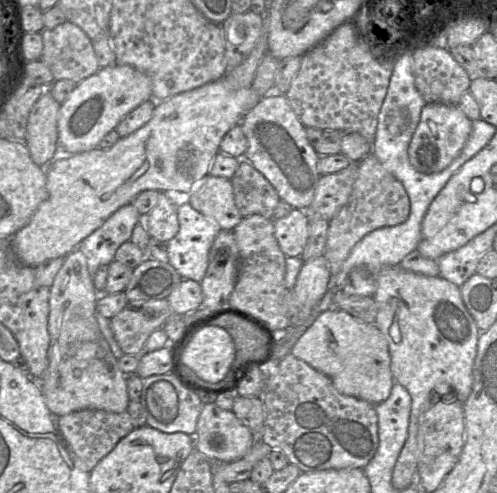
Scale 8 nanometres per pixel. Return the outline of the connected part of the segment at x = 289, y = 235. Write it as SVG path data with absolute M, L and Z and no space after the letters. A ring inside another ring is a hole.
M292 209L285 217L273 220L274 235L285 257L300 257L308 239L308 217L304 210Z

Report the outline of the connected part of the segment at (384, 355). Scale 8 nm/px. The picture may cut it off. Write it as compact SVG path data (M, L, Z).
M328 309L317 316L299 337L290 354L328 377L343 395L377 405L391 394L394 379L387 342L375 324L361 322L344 311Z

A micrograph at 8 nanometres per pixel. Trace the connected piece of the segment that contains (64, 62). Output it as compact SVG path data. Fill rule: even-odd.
M66 21L53 29L44 29L41 34L43 51L40 60L50 69L54 81L72 80L78 84L99 70L92 40L77 25Z

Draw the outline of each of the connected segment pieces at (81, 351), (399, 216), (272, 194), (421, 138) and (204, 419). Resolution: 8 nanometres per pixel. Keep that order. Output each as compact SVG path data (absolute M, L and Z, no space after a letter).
M74 249L65 257L50 288L49 364L43 378L37 381L48 409L56 417L85 409L121 413L130 402L127 376L120 370L96 319L98 298L86 257Z
M369 154L358 164L358 173L347 203L329 221L323 257L327 262L330 279L335 278L352 248L372 231L399 225L410 213L408 195L401 184L378 159Z
M240 159L230 179L235 205L241 216L260 215L272 219L280 198L270 182L246 159Z
M426 103L408 146L408 159L411 166L422 174L441 172L460 154L471 129L472 121L457 105Z
M215 403L202 405L194 435L194 448L210 461L233 462L240 460L255 442L255 435L232 411L222 410Z

